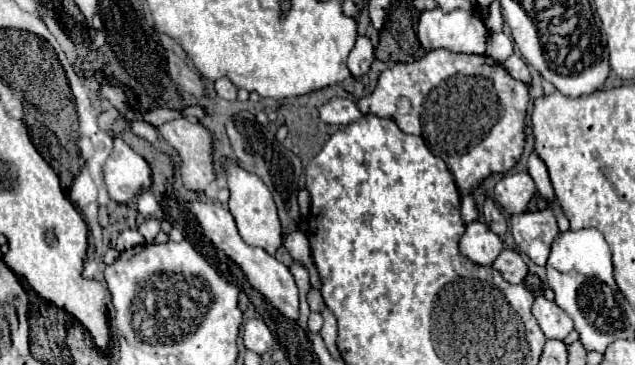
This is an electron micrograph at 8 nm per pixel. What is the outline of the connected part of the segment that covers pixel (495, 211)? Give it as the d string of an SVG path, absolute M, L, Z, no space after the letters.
M491 198L485 200L483 216L485 216L487 226L489 226L497 236L503 236L503 234L507 232L507 220L505 220L505 216L501 214L501 210L497 208L497 204L495 204Z

